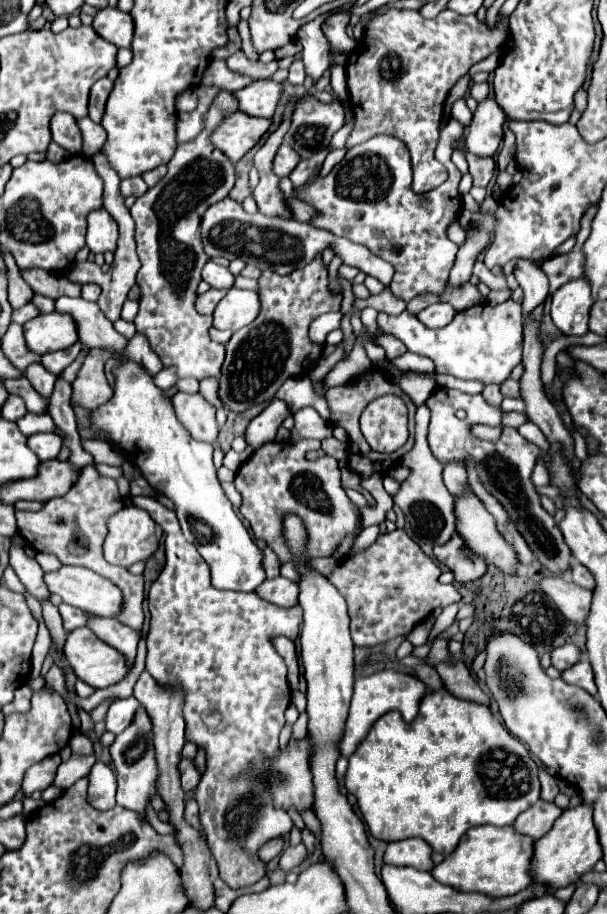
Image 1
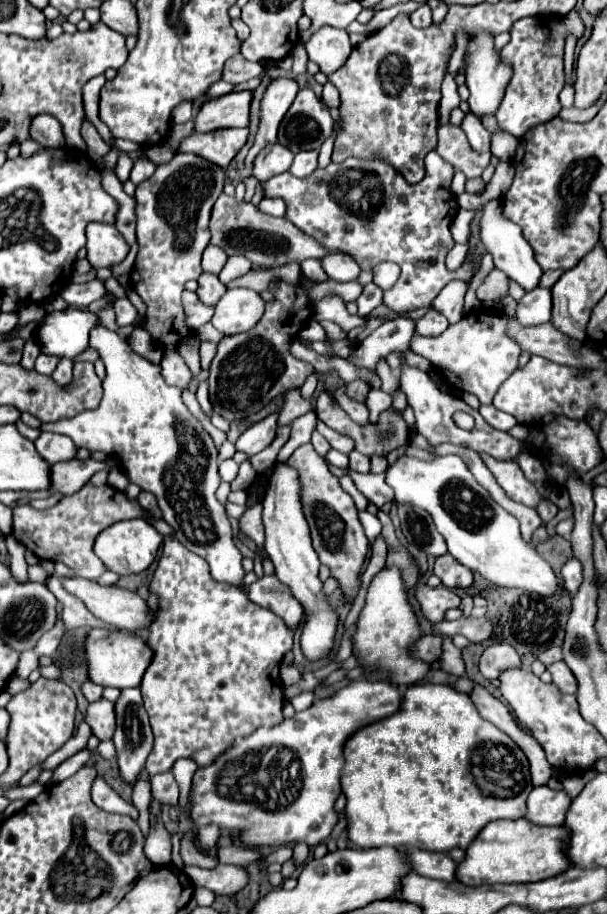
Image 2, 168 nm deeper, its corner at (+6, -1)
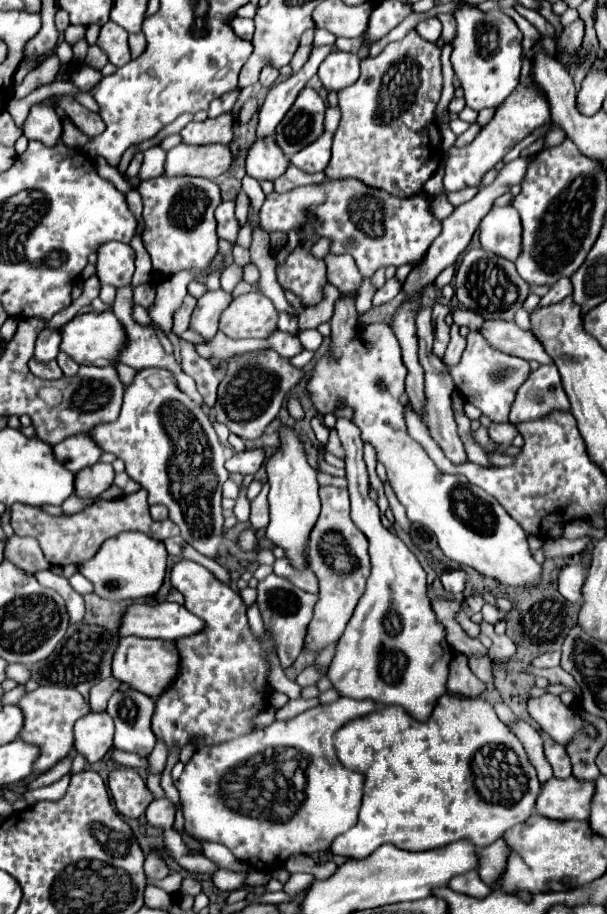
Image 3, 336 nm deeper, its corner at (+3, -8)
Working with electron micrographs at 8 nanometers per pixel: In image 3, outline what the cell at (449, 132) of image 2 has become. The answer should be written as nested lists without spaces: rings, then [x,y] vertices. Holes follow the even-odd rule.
[[[470,124],[470,128],[468,128],[464,134],[458,136],[456,146],[466,146],[466,144],[470,144],[470,142],[478,136],[478,132],[480,132],[480,124]]]

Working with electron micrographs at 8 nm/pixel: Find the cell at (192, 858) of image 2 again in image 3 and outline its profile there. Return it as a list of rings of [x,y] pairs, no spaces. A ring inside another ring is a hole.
[[[187,877],[183,880],[181,893],[195,897],[201,892],[201,884],[198,880]]]

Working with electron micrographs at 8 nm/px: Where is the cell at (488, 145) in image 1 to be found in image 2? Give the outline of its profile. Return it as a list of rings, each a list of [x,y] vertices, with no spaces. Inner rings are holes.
[[[481,33],[469,43],[469,53],[465,55],[465,65],[467,65],[467,69],[465,69],[467,87],[471,91],[471,97],[467,101],[471,107],[471,113],[479,119],[487,117],[487,115],[495,115],[499,109],[499,103],[503,99],[505,85],[511,79],[511,67],[501,63],[499,53],[493,47],[493,37],[489,37],[489,33]]]

